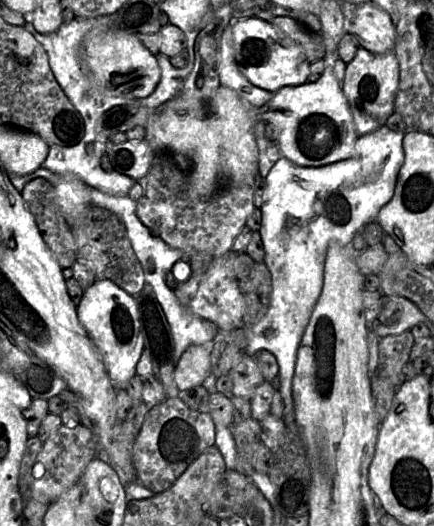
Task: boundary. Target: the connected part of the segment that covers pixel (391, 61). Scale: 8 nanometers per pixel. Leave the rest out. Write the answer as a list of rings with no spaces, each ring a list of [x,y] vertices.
[[[360,47],[354,59],[346,66],[345,77],[342,81],[342,90],[350,106],[356,106],[364,113],[384,122],[394,112],[394,102],[399,85],[399,65],[394,51],[385,54],[374,54]]]

